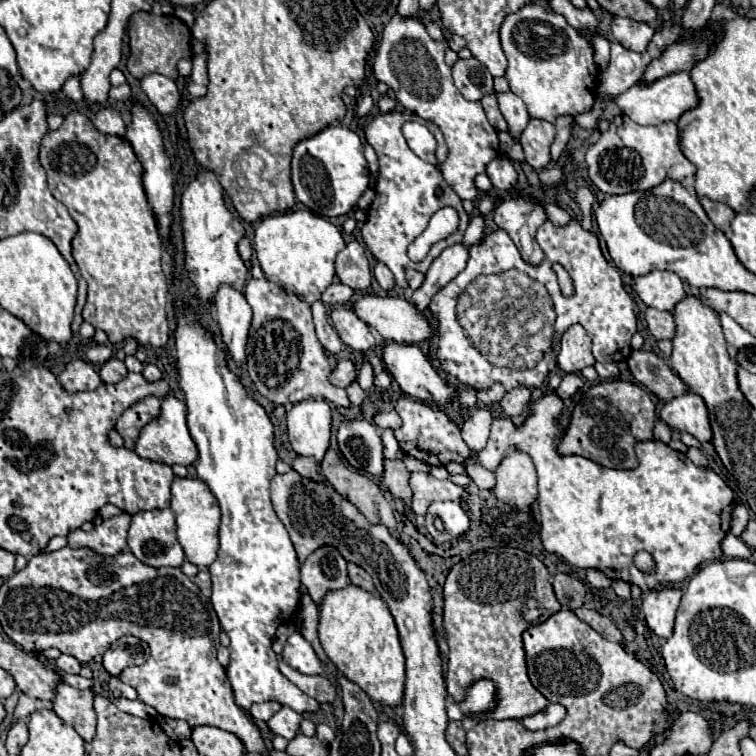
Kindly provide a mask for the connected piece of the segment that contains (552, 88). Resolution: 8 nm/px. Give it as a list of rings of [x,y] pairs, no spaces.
[[[528,3],[502,21],[500,43],[508,59],[510,89],[524,99],[532,119],[554,123],[560,115],[574,117],[592,111],[598,77],[594,49],[562,15],[552,13],[542,3]]]

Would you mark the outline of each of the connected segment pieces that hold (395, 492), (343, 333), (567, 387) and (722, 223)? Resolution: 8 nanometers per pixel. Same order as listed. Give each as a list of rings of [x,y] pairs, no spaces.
[[[386,459],[384,461],[382,483],[388,487],[388,491],[392,493],[392,497],[402,499],[402,501],[408,501],[412,497],[408,479],[410,479],[410,473],[408,473],[408,469],[404,467],[404,463],[400,459],[396,459],[396,461]]]
[[[338,307],[332,313],[332,321],[334,321],[334,329],[336,329],[338,337],[348,347],[352,347],[356,351],[368,351],[368,349],[376,347],[376,343],[378,343],[376,333],[364,321],[360,321],[352,309]]]
[[[576,373],[564,375],[560,387],[556,389],[556,393],[558,393],[560,399],[568,399],[568,397],[572,397],[582,385],[584,385],[584,377],[582,377],[582,375],[576,375]]]
[[[706,197],[700,199],[700,205],[704,207],[706,215],[710,217],[710,221],[712,221],[712,223],[716,225],[716,229],[720,229],[720,231],[726,231],[728,225],[732,223],[734,215],[736,215],[728,205],[724,205],[724,203],[716,203],[716,201],[706,199]]]

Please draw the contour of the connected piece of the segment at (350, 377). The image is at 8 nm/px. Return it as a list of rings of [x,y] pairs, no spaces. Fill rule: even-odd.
[[[350,361],[338,363],[336,369],[332,371],[332,383],[338,387],[348,387],[352,381],[356,381],[356,367]],[[344,369],[350,369],[350,371],[344,371]]]

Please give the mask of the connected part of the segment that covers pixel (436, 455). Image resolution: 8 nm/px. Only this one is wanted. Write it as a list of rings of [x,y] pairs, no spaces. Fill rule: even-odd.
[[[400,397],[396,403],[396,413],[402,419],[402,427],[396,429],[396,439],[400,443],[400,449],[406,455],[412,455],[428,465],[448,465],[450,461],[466,463],[468,459],[468,447],[460,439],[460,427],[450,419],[446,409],[432,409],[430,405],[424,405],[422,401]]]

